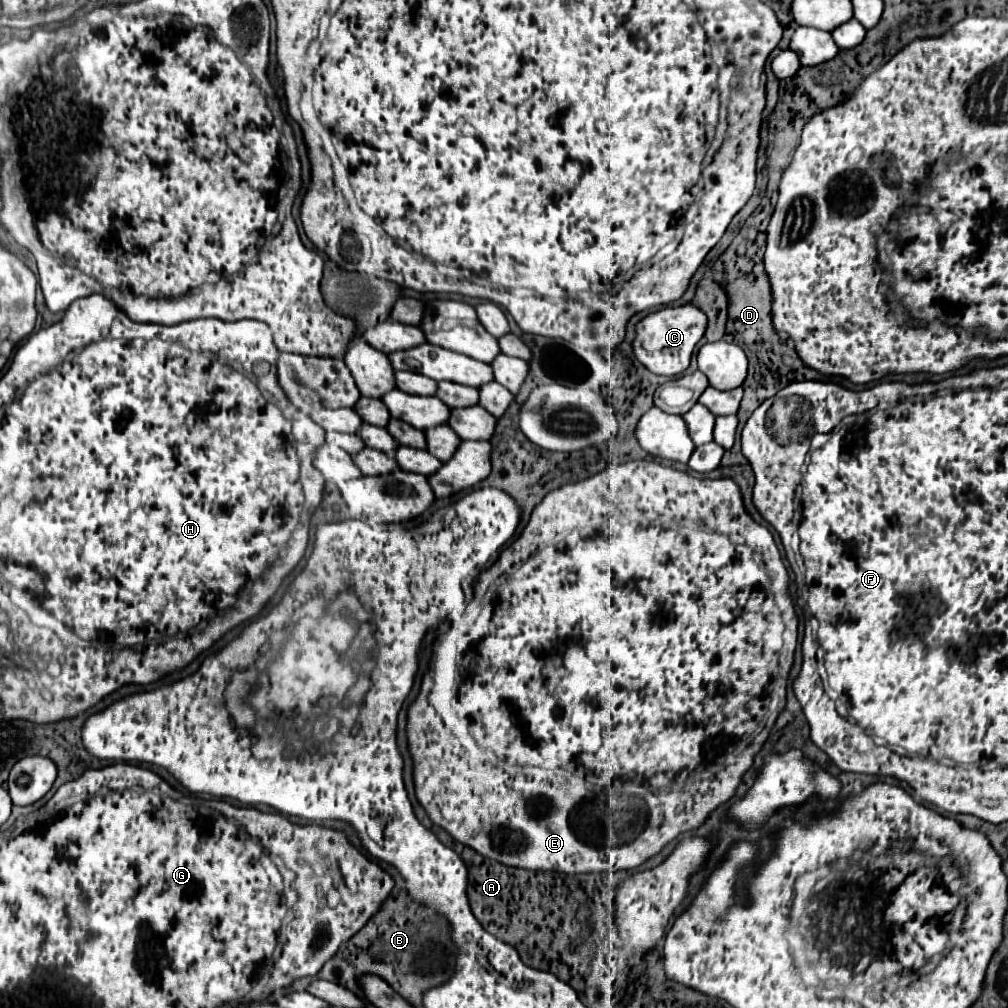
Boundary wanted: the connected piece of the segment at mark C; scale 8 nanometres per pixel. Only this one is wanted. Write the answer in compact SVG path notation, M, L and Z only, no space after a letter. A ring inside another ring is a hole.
M692 304L652 312L636 326L638 332L632 344L634 354L650 372L660 374L660 376L678 376L690 366L692 352L698 340L704 336L706 326L708 326L706 314Z

